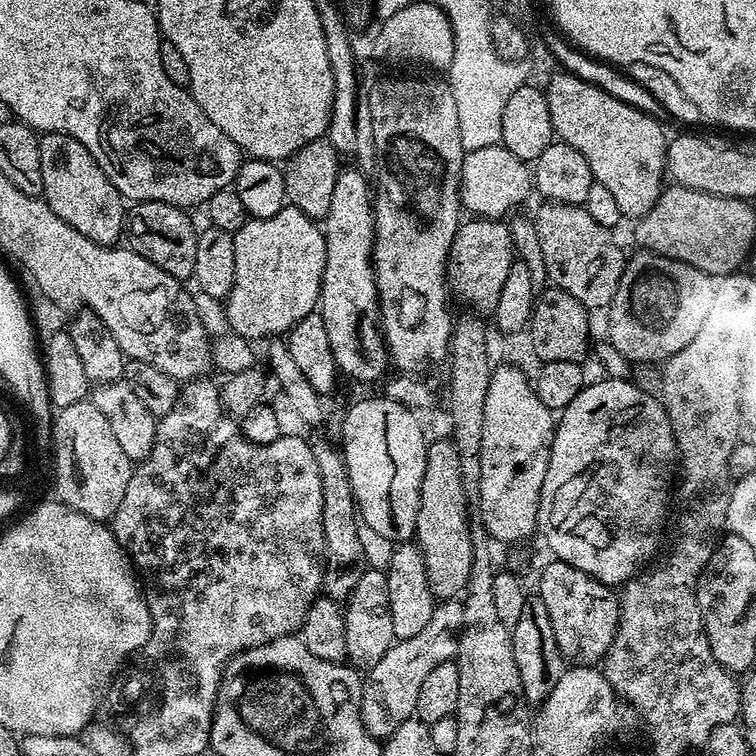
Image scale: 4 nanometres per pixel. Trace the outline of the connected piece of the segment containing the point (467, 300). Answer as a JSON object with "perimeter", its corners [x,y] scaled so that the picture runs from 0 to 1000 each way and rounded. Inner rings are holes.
{"perimeter":[[[619,288],[601,310],[593,337],[593,380],[626,414],[655,414],[669,362],[680,347],[680,332],[673,298],[661,288]]]}

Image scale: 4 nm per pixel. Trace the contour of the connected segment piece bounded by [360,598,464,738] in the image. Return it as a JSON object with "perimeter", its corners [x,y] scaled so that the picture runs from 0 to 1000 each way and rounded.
{"perimeter":[[[599,791],[578,798],[569,812],[569,823],[548,844],[524,847],[495,876],[495,881],[485,885],[480,896],[481,911],[479,913],[479,955],[484,966],[495,975],[512,976],[521,971],[532,955],[546,951],[553,934],[553,913],[558,913],[558,902],[574,886],[574,881],[585,881],[585,876],[598,873],[606,860],[608,832],[611,823],[612,798]]]}

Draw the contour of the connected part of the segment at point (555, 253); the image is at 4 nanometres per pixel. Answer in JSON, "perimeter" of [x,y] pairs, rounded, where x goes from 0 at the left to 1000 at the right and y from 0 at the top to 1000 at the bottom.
{"perimeter":[[[729,267],[716,271],[706,282],[706,292],[726,372],[734,380],[749,384],[749,389],[765,394],[772,407],[803,409],[804,401],[812,394],[812,384],[817,384],[817,373],[828,348],[828,333],[810,319],[811,308],[791,299],[791,294],[780,288],[771,272]]]}

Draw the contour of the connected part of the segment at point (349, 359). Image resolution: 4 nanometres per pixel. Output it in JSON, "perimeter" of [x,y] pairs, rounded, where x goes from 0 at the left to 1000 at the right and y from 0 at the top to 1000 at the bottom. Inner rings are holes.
{"perimeter":[[[460,220],[451,221],[450,229],[444,231],[444,239],[442,241],[442,257],[437,259],[437,278],[429,284],[426,292],[426,306],[429,308],[429,319],[431,320],[431,357],[426,362],[426,378],[423,380],[423,401],[421,403],[421,411],[426,426],[431,426],[431,442],[437,447],[437,463],[442,468],[442,479],[446,488],[451,493],[455,492],[466,503],[478,503],[481,508],[492,508],[496,503],[500,505],[509,501],[511,495],[508,491],[516,487],[516,472],[513,470],[513,458],[508,454],[508,442],[503,437],[503,396],[497,392],[497,354],[492,349],[492,327],[495,325],[495,283],[492,282],[492,262],[495,258],[493,250],[489,247],[489,238],[481,233],[483,229],[478,226],[475,221]]]}

